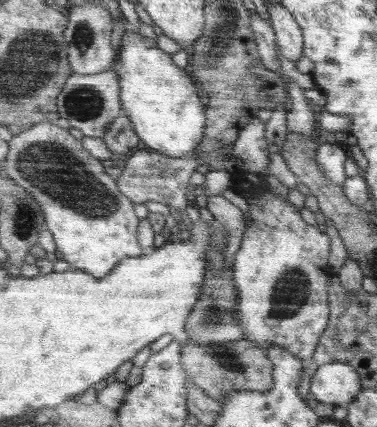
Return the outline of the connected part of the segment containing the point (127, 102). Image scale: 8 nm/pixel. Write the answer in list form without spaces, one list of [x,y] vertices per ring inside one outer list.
[[[125,32],[122,37],[120,58],[112,66],[122,88],[122,113],[128,115],[136,136],[142,138],[151,151],[170,158],[190,157],[204,138],[204,104],[190,76],[174,66],[170,56],[158,50],[154,41],[135,32]]]

